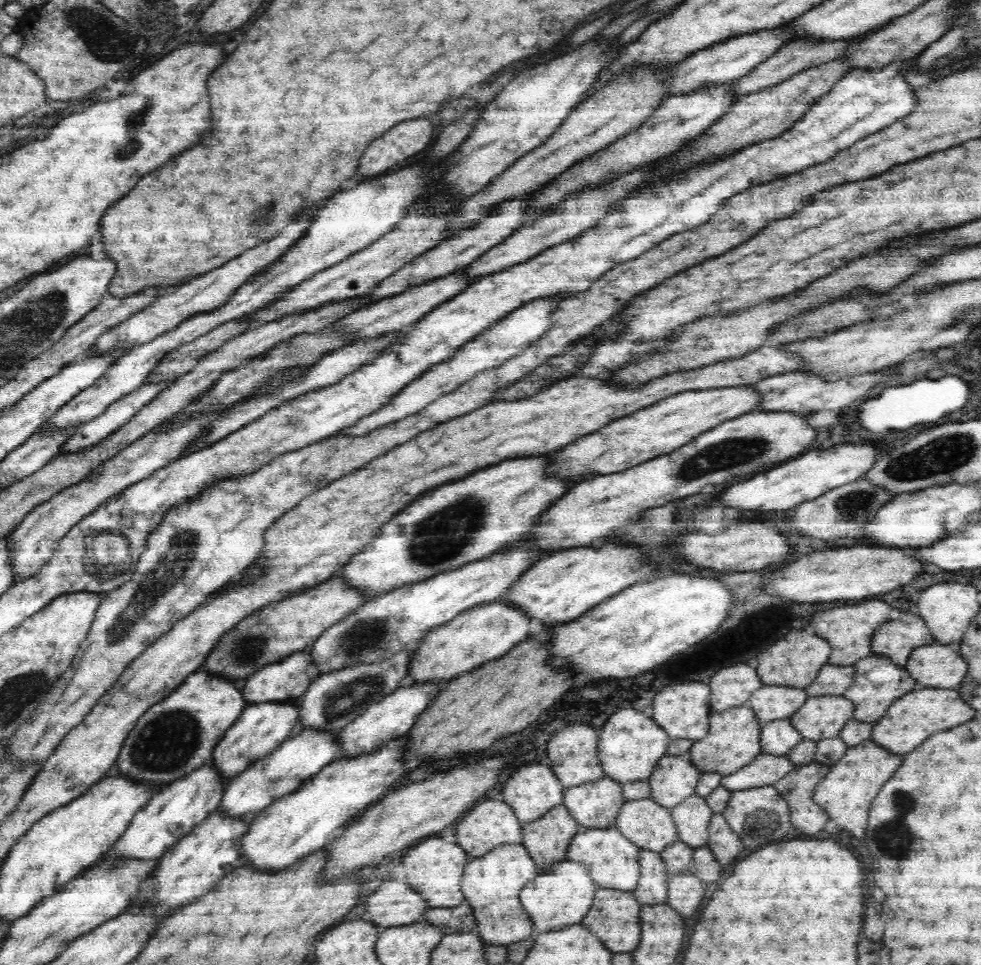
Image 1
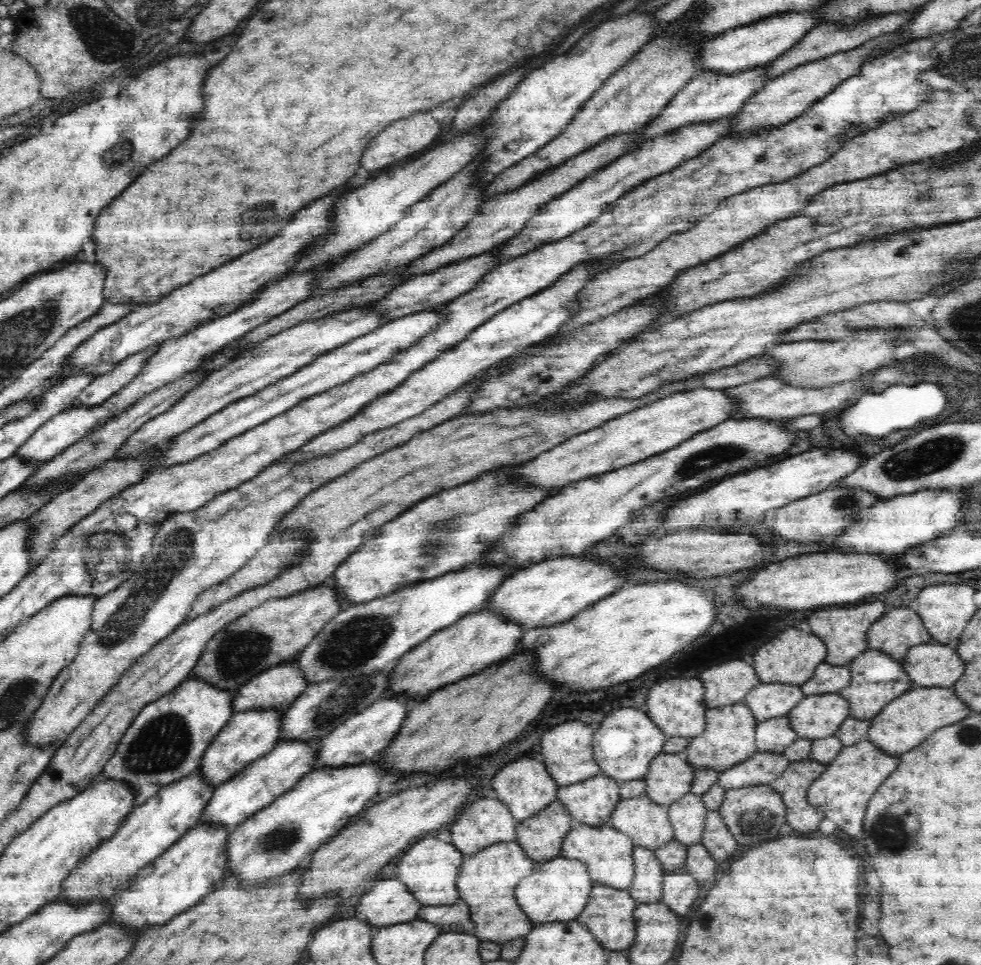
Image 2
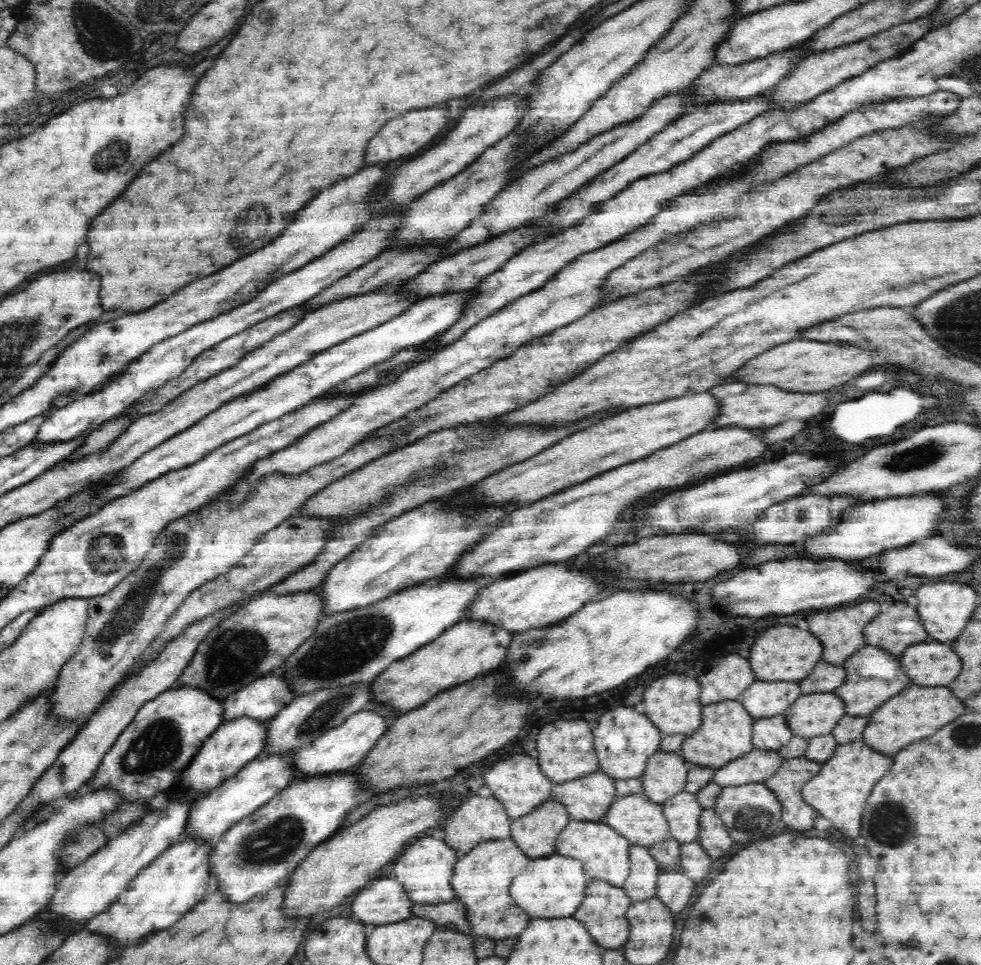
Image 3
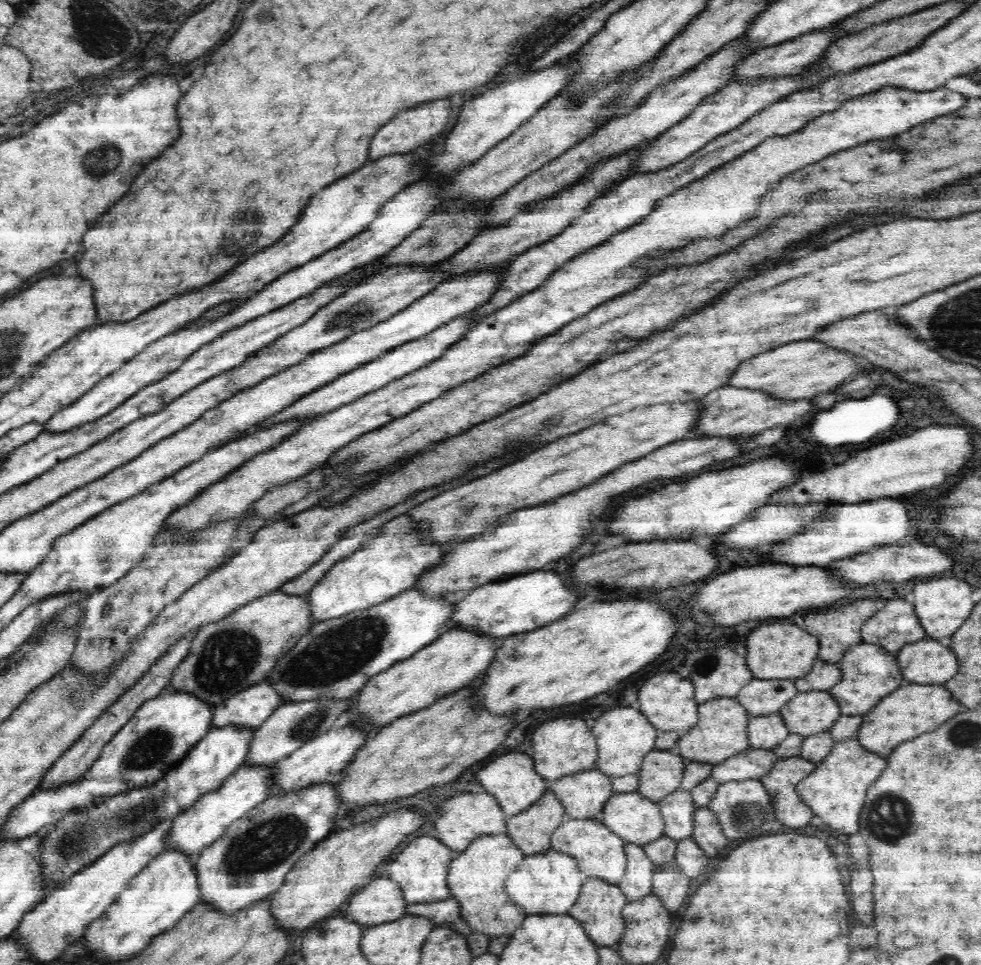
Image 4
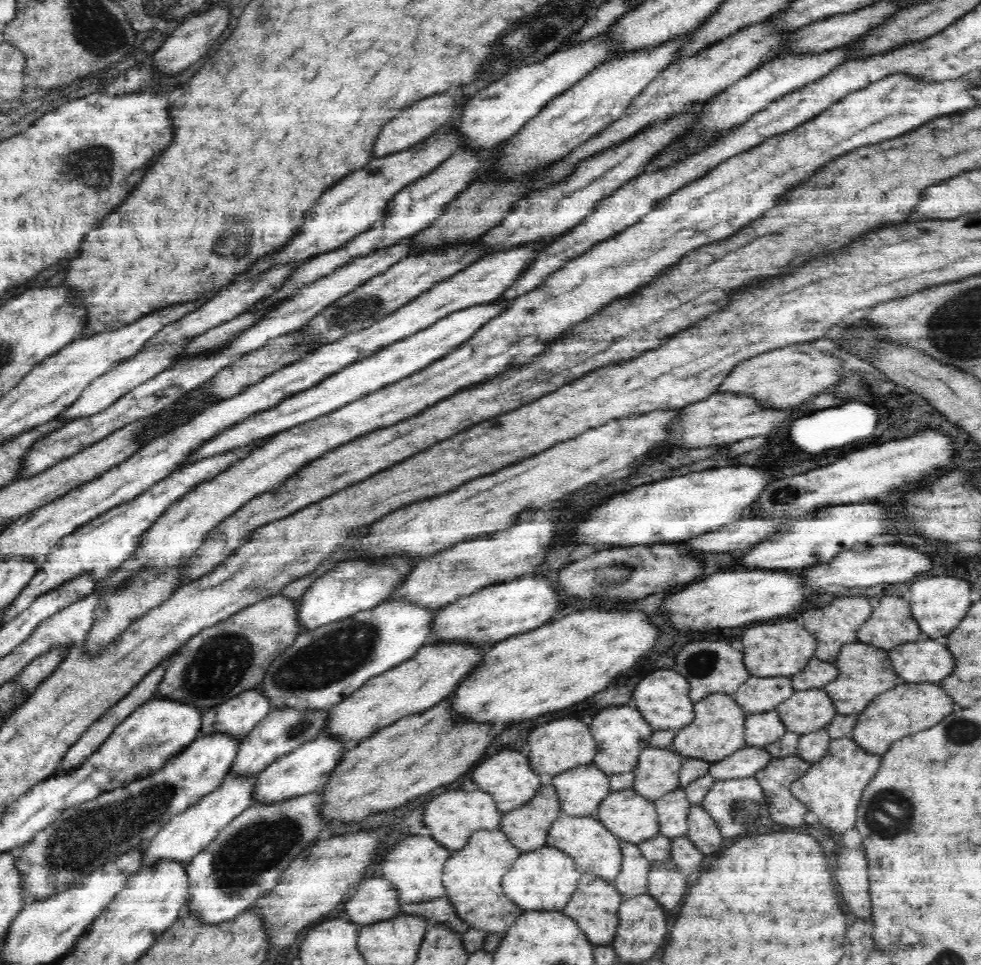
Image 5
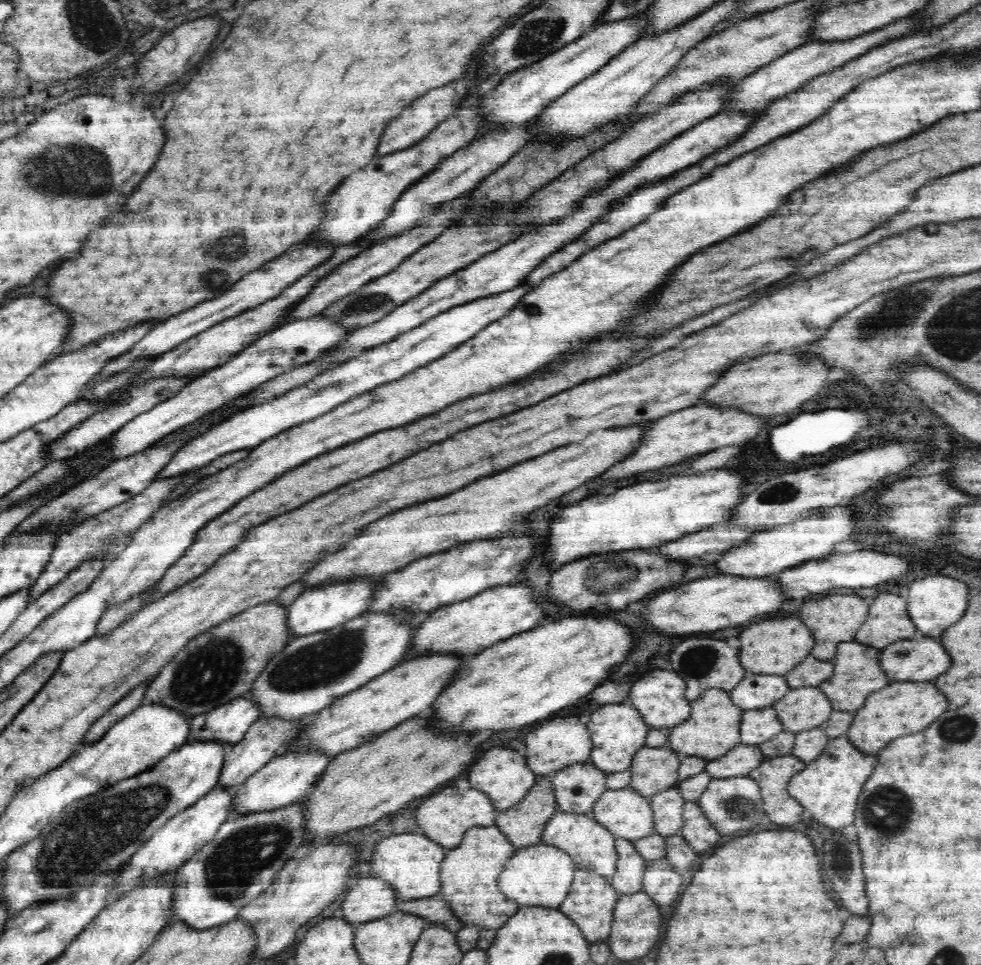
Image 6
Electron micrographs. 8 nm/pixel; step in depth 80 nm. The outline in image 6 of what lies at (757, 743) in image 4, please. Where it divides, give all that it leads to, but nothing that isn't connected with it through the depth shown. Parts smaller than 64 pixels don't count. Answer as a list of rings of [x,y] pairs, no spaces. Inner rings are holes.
[[[766,707],[742,712],[739,722],[739,738],[742,743],[758,745],[774,738],[783,731],[774,707]]]

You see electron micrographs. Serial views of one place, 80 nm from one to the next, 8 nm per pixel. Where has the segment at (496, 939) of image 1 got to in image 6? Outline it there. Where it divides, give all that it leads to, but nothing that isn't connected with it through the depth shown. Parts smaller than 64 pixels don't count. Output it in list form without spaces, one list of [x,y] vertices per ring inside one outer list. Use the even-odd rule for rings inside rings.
[[[494,824],[488,827],[467,829],[462,840],[448,850],[442,860],[440,880],[443,899],[450,905],[454,916],[464,924],[497,929],[506,920],[506,895],[498,888],[498,874],[507,858],[514,853],[515,846]]]

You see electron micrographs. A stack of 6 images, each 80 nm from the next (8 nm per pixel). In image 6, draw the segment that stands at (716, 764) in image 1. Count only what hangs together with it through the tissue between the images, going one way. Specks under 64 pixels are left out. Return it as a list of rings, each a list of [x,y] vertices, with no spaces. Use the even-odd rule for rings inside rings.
[[[718,688],[706,689],[690,703],[691,715],[675,725],[668,738],[668,747],[683,756],[697,756],[711,761],[722,756],[736,744],[742,743],[739,738],[739,722],[742,720],[742,710],[730,698],[729,692]]]

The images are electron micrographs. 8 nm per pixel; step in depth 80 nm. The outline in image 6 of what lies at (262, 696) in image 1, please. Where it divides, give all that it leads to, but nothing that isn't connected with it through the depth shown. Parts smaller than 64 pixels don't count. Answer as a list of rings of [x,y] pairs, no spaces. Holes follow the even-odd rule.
[[[248,695],[238,697],[210,712],[190,719],[187,742],[216,742],[233,746],[240,742],[248,729],[259,719],[259,708]]]

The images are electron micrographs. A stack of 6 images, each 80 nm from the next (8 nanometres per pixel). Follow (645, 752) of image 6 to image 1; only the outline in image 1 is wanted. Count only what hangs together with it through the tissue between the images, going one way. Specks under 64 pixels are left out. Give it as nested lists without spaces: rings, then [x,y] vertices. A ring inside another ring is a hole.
[[[664,755],[656,762],[647,779],[651,789],[650,798],[672,809],[695,795],[701,774],[687,757]]]

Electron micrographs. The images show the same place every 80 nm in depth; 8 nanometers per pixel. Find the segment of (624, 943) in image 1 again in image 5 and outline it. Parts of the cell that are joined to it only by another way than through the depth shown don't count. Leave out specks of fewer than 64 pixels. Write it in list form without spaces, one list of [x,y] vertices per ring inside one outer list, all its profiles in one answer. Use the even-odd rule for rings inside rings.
[[[582,873],[582,878],[578,880],[578,886],[570,902],[564,906],[563,912],[578,923],[591,943],[610,945],[618,930],[618,908],[623,900],[624,896],[620,894],[612,881],[609,882],[592,873]]]

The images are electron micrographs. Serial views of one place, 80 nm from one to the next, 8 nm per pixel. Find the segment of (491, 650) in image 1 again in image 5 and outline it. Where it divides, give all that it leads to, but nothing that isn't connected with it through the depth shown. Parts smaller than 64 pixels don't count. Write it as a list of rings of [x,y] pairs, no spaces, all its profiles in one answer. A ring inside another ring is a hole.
[[[459,642],[425,645],[412,658],[381,675],[376,675],[353,692],[352,696],[334,705],[327,713],[326,723],[330,736],[336,736],[344,742],[360,742],[376,734],[384,726],[390,726],[397,720],[432,708],[440,700],[450,696],[454,688],[458,688],[458,684],[466,678],[470,668],[474,668],[474,664],[482,660],[484,652],[486,650],[482,648],[474,648],[471,644]]]

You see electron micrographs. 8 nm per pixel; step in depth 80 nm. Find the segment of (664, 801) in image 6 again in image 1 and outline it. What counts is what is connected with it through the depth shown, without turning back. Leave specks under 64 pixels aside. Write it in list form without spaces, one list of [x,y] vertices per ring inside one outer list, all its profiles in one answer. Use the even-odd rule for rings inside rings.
[[[697,795],[676,804],[671,815],[678,827],[679,840],[693,848],[706,845],[708,824],[713,813],[706,799]]]

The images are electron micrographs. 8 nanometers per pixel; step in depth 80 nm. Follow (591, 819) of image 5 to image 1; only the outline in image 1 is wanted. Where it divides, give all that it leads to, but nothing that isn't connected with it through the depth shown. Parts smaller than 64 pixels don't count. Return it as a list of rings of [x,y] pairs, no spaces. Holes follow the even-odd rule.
[[[616,826],[608,828],[580,829],[568,844],[566,858],[588,867],[588,872],[599,888],[632,891],[640,876],[638,854],[642,849],[626,838]]]

